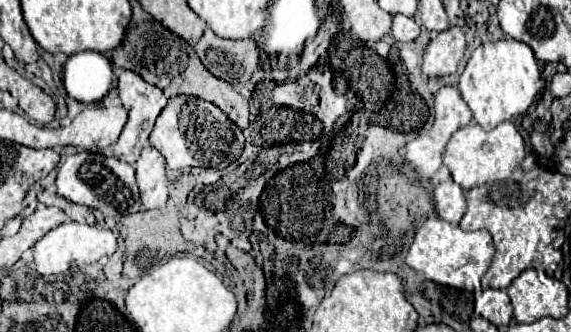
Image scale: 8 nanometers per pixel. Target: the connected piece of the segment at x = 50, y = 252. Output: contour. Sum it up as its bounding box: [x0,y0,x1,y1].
[34,223,116,277]

